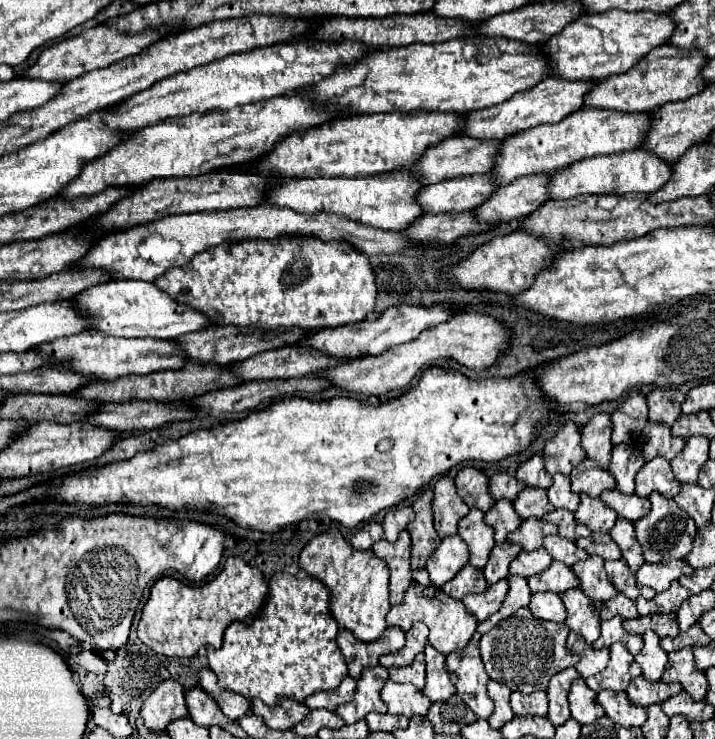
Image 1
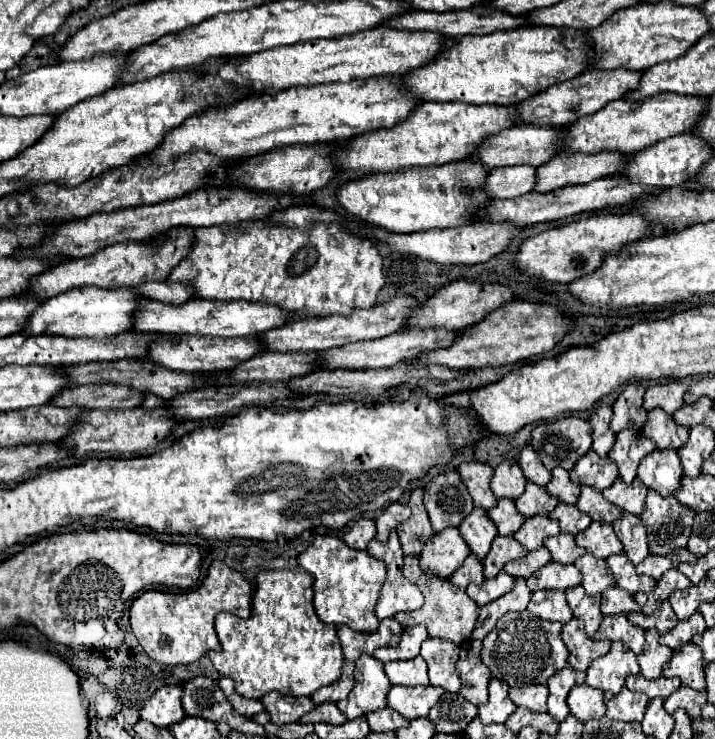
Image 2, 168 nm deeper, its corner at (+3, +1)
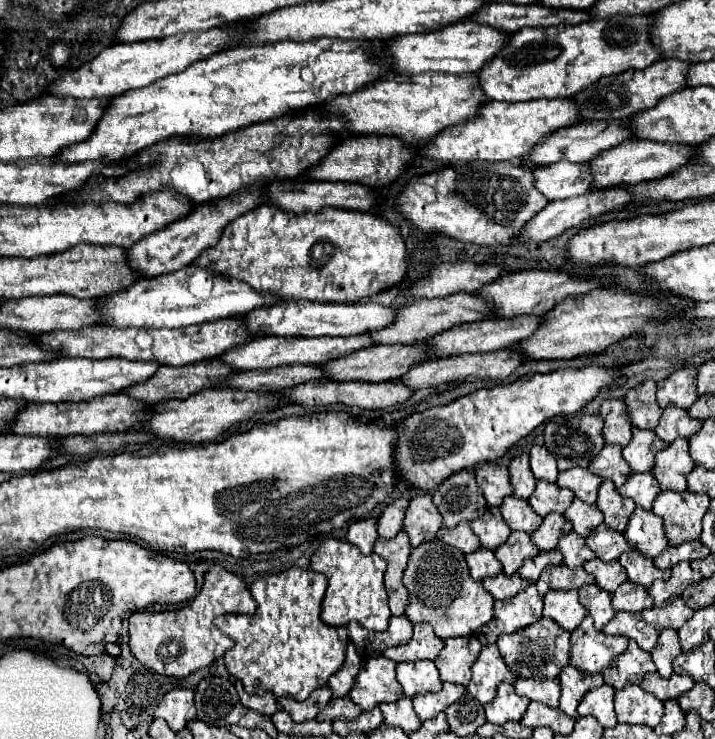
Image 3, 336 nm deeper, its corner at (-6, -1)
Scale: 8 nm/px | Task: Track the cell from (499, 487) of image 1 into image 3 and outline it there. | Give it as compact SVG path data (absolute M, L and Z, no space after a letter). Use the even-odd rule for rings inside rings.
M521 454L521 456L513 458L509 464L509 472L511 472L511 484L515 488L513 496L527 500L533 494L535 484L537 484L537 480L529 468L529 454Z

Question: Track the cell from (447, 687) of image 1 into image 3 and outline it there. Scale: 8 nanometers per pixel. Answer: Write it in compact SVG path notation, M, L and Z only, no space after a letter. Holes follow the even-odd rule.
M475 636L447 638L445 648L435 660L441 672L441 680L467 686L471 676L471 664L475 662L479 650L481 650L481 644Z

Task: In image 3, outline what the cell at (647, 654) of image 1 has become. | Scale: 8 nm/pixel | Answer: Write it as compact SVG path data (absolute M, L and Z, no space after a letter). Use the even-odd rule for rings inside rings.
M673 628L661 630L661 636L659 636L655 648L651 650L651 656L653 656L653 662L657 666L659 676L671 676L673 674L671 662L679 654L681 654L681 644L679 644L677 630L673 630Z

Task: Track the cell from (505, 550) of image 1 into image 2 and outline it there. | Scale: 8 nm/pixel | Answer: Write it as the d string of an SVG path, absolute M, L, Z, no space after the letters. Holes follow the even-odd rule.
M496 536L488 556L482 560L484 576L494 578L504 568L506 562L522 558L524 554L526 554L524 546L520 546L520 542L516 542L512 536Z

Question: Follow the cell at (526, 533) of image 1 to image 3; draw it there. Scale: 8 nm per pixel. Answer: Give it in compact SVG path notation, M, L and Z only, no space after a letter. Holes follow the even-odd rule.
M551 512L543 518L543 524L531 534L531 540L539 550L549 552L549 550L557 548L559 538L569 532L571 532L571 522L563 514Z

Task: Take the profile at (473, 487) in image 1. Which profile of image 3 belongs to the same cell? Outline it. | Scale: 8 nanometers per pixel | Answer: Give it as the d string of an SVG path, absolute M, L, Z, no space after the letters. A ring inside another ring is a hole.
M481 464L477 466L475 476L489 506L499 506L505 496L513 494L513 486L509 484L509 470L501 464Z

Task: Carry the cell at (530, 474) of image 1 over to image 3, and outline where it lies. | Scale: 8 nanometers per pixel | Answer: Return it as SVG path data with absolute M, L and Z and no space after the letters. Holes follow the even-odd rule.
M533 446L531 448L531 470L533 470L537 480L547 480L547 482L555 482L557 474L559 474L555 460L547 452L545 446Z

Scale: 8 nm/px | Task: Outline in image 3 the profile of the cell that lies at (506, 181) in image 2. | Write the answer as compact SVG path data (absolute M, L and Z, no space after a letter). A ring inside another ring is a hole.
M561 160L549 166L539 166L533 170L535 184L541 194L549 200L579 196L593 190L593 174L589 164L575 164L569 160Z

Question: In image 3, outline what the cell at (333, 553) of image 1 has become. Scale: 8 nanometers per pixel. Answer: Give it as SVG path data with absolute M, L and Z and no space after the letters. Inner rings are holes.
M325 538L319 544L317 552L311 556L311 570L327 578L327 594L323 598L323 608L319 618L329 626L345 626L351 620L355 620L367 630L375 630L375 632L385 630L391 618L391 612L387 606L387 592L383 586L385 568L387 568L387 562L375 552L365 556L359 552L357 546L349 542Z

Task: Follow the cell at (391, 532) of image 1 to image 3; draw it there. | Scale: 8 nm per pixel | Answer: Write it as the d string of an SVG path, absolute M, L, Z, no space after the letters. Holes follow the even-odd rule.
M399 498L385 506L383 514L377 520L377 532L381 538L391 540L393 536L397 536L397 532L403 528L403 516L405 516L407 504L409 502L405 498Z

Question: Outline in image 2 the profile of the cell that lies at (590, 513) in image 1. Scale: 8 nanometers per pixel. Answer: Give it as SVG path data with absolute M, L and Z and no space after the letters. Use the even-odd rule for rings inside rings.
M582 486L580 498L576 508L580 508L584 514L588 514L596 522L616 522L622 516L622 510L618 506L612 506L602 492L592 490L590 486Z

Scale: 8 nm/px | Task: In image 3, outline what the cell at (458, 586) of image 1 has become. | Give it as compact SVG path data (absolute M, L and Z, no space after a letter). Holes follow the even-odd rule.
M479 548L477 552L471 552L467 556L467 564L469 564L469 570L475 580L483 580L485 576L495 576L503 570L501 562L495 558L493 550L487 550L487 548Z

